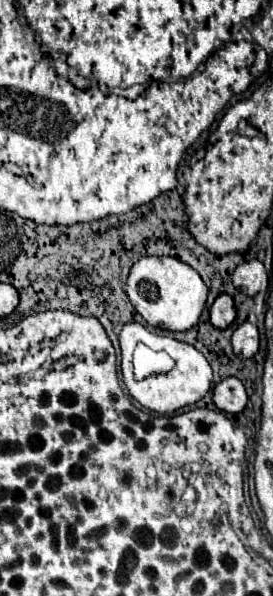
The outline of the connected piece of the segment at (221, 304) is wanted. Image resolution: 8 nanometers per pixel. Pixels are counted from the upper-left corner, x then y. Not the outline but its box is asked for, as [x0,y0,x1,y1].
[210,294,236,330]

